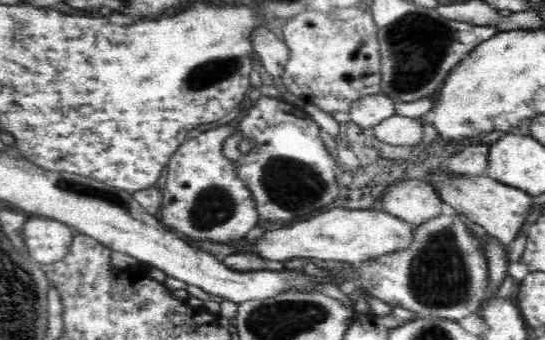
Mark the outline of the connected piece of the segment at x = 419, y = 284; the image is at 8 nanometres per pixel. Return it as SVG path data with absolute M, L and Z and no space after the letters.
M461 214L437 215L421 224L415 227L416 232L409 249L385 253L356 265L359 273L357 282L368 295L378 297L391 307L404 307L414 311L419 316L433 316L459 322L468 315L477 314L489 285L487 257L482 249L490 236L483 231L472 233L470 223L465 217L461 217Z

